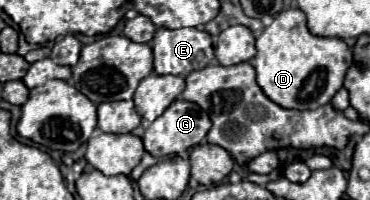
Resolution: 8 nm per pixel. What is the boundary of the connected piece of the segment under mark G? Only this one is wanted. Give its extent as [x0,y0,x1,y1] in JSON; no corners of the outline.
[143,99,211,157]

